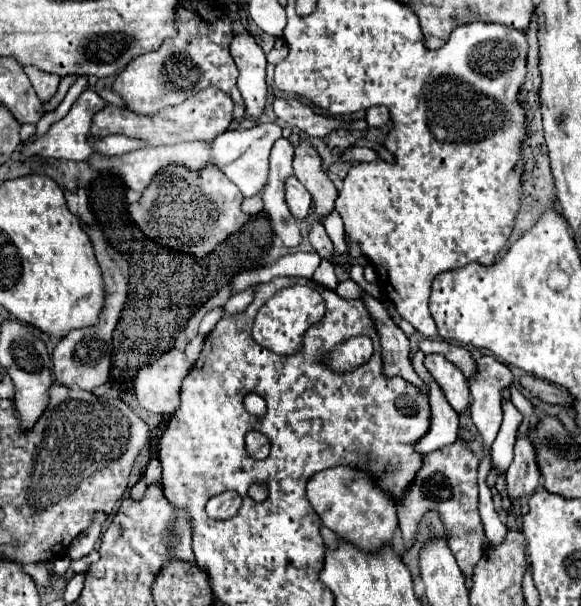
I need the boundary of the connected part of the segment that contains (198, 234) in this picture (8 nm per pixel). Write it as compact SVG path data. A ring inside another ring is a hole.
M169 166L155 176L141 200L131 204L129 216L147 238L171 250L189 252L197 258L209 254L229 234L237 232L249 216L241 212L241 192L215 166L201 172L189 172L181 166Z

